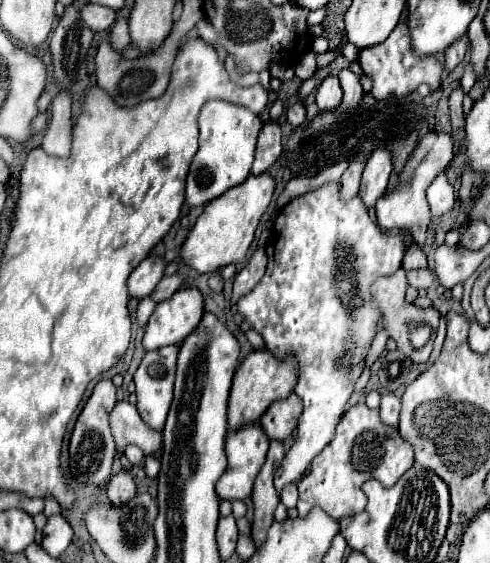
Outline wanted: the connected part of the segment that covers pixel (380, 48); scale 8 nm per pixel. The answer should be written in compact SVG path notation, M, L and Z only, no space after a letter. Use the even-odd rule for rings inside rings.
M401 21L383 43L361 49L359 55L357 55L357 61L363 67L365 75L373 79L371 95L377 101L391 99L391 97L407 97L421 83L427 83L431 87L431 91L435 91L435 89L439 89L441 77L443 77L443 65L435 57L419 59L413 53L411 43L409 43L409 31L407 31L407 23L405 21Z

